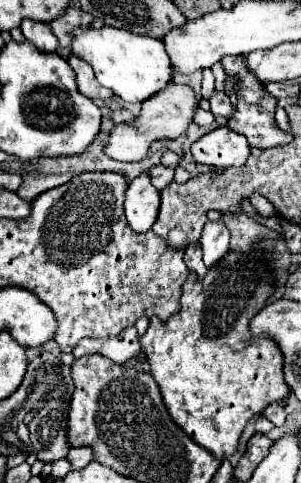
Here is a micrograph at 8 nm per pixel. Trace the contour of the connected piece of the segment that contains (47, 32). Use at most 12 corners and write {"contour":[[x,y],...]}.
{"contour":[[22,21],[24,37],[42,51],[56,51],[48,23]]}

